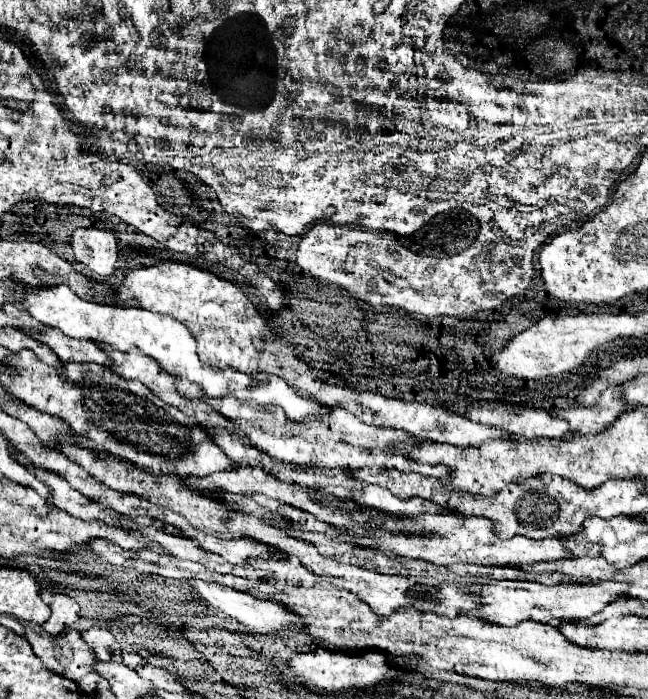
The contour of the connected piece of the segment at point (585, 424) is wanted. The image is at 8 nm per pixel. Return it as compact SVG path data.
M618 385L608 387L594 405L572 405L568 409L554 409L552 413L560 419L564 417L572 433L580 433L580 435L598 433L600 429L606 429L624 409L628 409L628 405L620 401L618 389L620 389Z

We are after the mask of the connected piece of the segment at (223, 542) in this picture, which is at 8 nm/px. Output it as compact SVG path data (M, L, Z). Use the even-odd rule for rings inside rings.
M200 531L198 543L202 549L216 553L230 563L246 563L248 557L256 553L256 543L248 539L218 539Z

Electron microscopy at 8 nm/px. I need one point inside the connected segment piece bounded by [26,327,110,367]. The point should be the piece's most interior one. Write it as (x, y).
(67, 349)

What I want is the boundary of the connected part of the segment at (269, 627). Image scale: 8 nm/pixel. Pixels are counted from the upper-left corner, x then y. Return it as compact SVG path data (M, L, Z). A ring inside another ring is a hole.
M191 579L189 582L194 587L197 587L198 594L202 599L212 603L220 611L224 611L226 615L232 615L234 619L238 619L240 623L244 623L248 627L254 627L254 629L264 631L264 633L282 631L284 627L290 627L290 629L298 629L300 627L300 619L294 613L290 613L286 607L282 607L282 605L278 605L274 601L262 601L262 599L256 599L256 597L248 595L248 593L240 593L236 589L221 586L218 583L209 583L200 579Z

